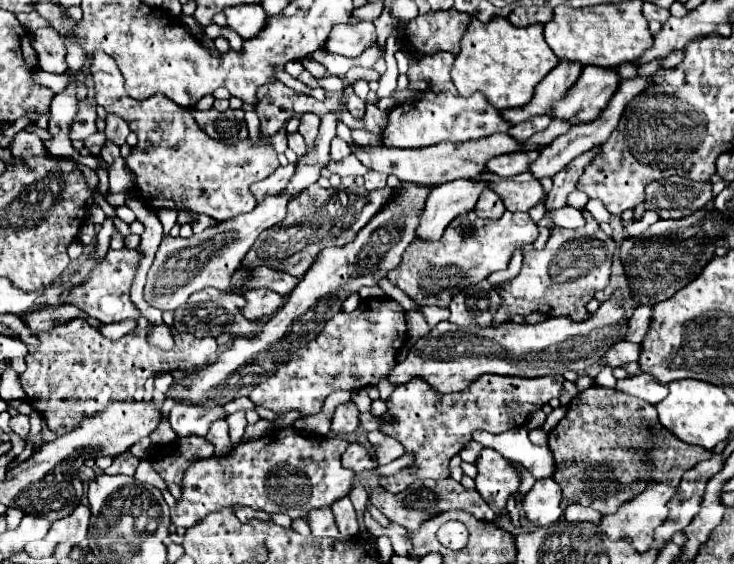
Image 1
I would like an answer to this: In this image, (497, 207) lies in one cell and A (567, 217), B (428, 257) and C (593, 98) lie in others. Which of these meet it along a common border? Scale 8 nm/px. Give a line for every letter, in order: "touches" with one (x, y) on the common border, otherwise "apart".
A: apart
B: touches (487, 218)
C: apart

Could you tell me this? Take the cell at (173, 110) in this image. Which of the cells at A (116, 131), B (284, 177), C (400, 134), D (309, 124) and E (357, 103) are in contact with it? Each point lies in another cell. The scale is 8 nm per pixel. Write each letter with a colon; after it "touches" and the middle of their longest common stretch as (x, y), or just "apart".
A: touches (122, 118)
B: touches (258, 181)
C: touches (386, 124)
D: touches (310, 113)
E: touches (353, 114)

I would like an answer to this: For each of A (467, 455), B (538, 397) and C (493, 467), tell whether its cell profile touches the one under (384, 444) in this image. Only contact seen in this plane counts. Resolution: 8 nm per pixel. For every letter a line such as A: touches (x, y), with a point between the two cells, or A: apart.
A: apart
B: touches (394, 437)
C: apart

